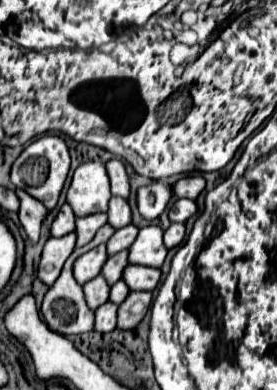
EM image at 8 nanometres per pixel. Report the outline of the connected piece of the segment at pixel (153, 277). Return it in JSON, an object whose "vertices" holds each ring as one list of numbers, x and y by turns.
{"vertices":[[128,266,124,270,124,282,130,290,154,290,162,278,160,268,144,268,144,266]]}

